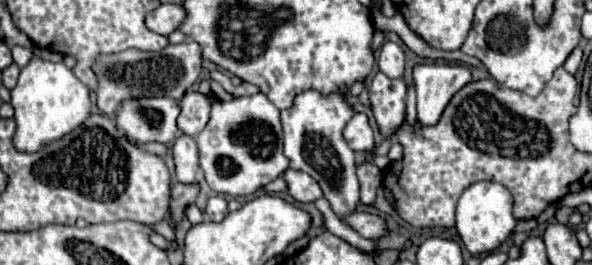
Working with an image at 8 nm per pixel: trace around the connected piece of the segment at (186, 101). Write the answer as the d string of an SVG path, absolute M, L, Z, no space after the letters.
M185 93L185 97L179 101L181 115L177 119L177 127L181 133L197 135L209 121L211 101L201 93Z

